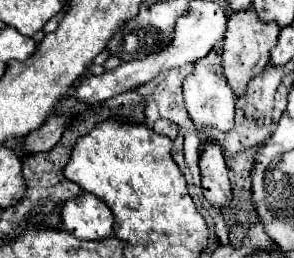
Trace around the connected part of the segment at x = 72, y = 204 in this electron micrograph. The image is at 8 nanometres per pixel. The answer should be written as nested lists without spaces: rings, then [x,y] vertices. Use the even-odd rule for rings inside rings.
[[[89,192],[67,200],[63,206],[63,222],[67,232],[79,240],[103,240],[113,234],[113,212]]]

